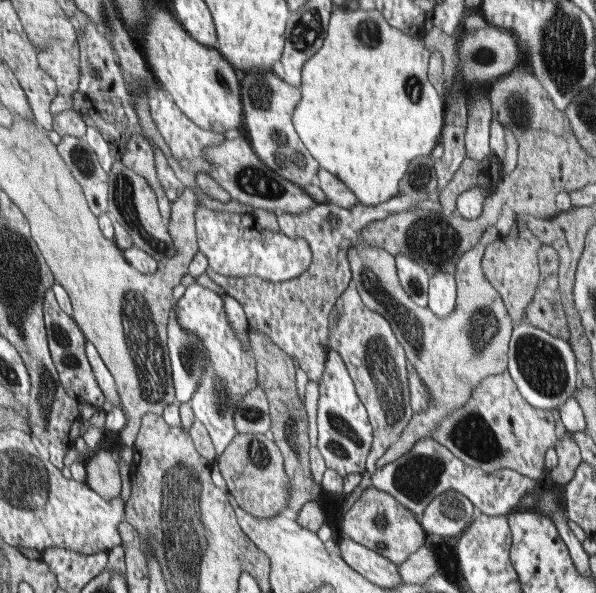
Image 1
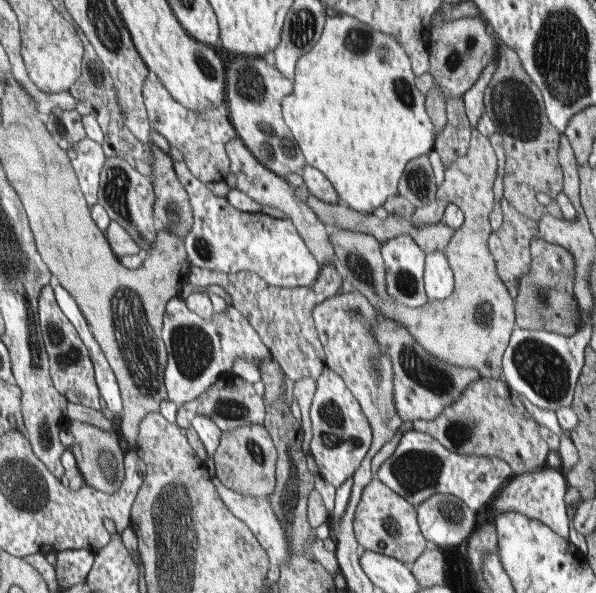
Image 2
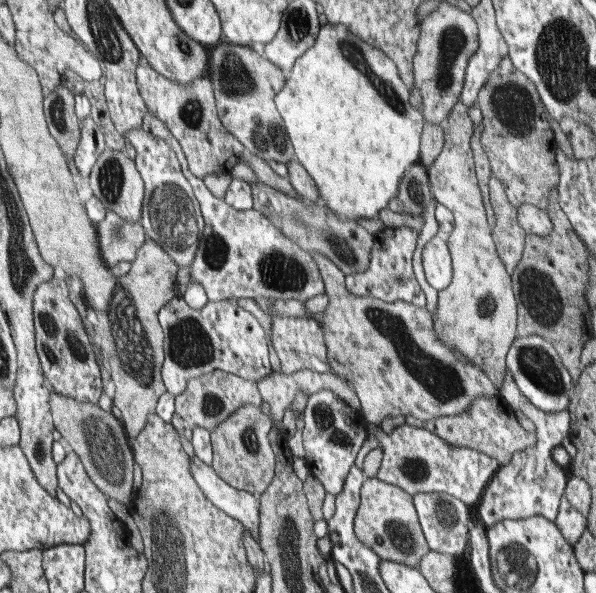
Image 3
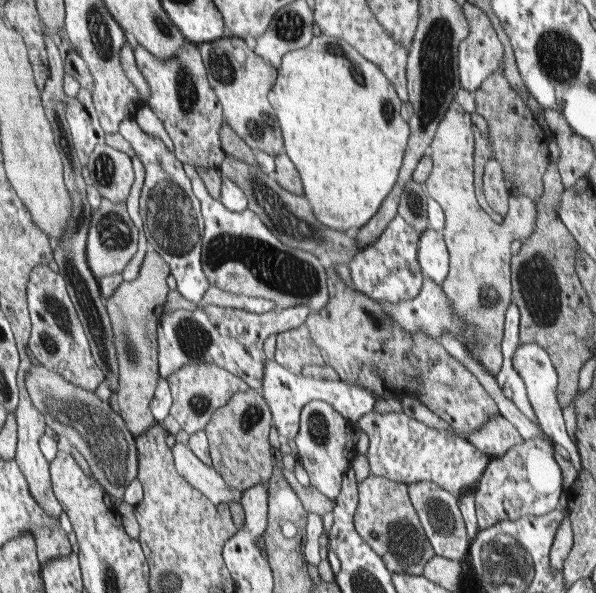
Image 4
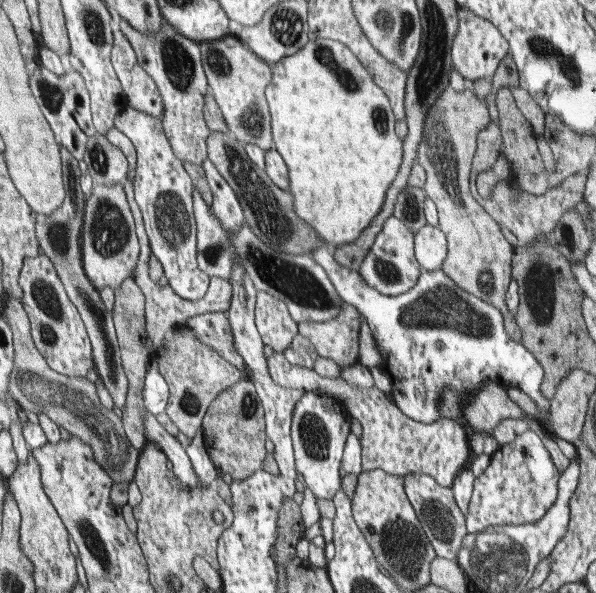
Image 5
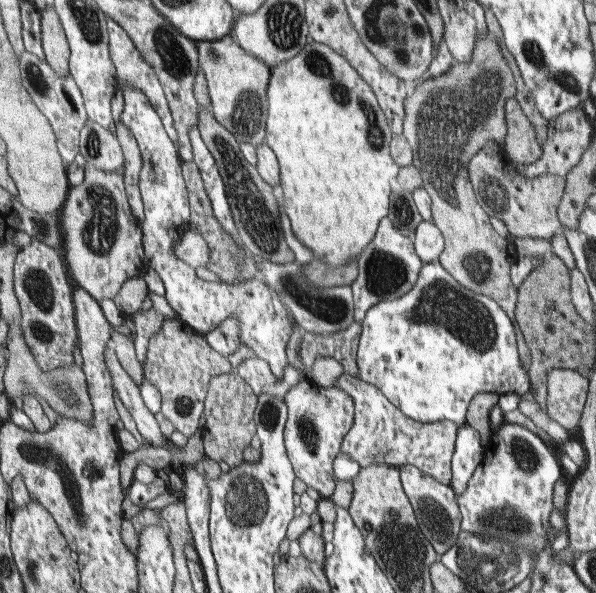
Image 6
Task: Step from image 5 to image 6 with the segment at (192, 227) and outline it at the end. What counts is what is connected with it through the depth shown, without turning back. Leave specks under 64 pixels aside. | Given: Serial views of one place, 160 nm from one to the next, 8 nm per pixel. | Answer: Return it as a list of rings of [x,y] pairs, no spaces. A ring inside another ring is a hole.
[[[119,82],[118,89],[122,91],[125,102],[124,112],[122,112],[119,122],[127,126],[127,129],[135,136],[141,152],[143,165],[139,174],[139,189],[144,209],[144,218],[142,220],[144,247],[146,248],[150,268],[154,269],[163,280],[163,285],[165,286],[164,299],[175,310],[180,321],[184,321],[195,331],[203,334],[208,334],[209,331],[214,330],[230,317],[236,317],[240,323],[240,336],[244,346],[252,348],[259,359],[269,362],[272,372],[277,376],[277,379],[281,379],[284,367],[287,365],[286,344],[288,344],[288,340],[290,340],[293,333],[289,310],[279,295],[276,294],[276,291],[268,287],[261,278],[250,279],[240,284],[206,281],[196,275],[195,267],[175,255],[174,246],[182,241],[184,233],[189,230],[189,218],[191,217],[189,192],[181,169],[182,159],[180,158],[178,147],[176,147],[170,134],[168,134],[168,130],[163,125],[159,112],[152,107],[142,90],[127,86],[123,82]]]

